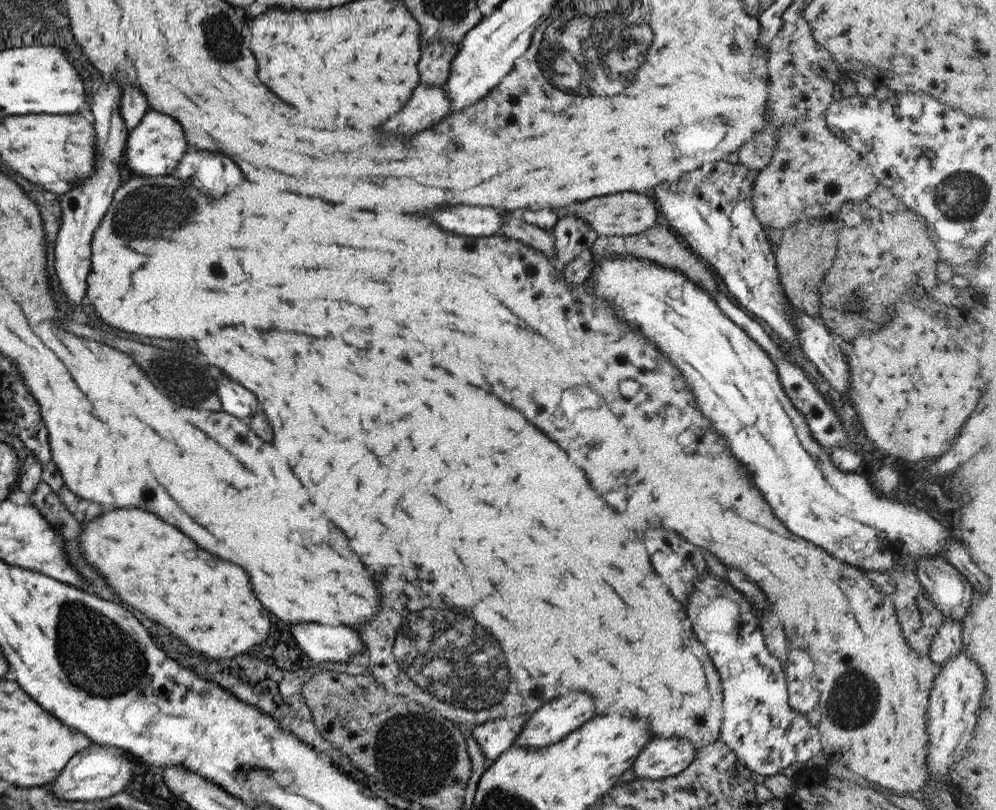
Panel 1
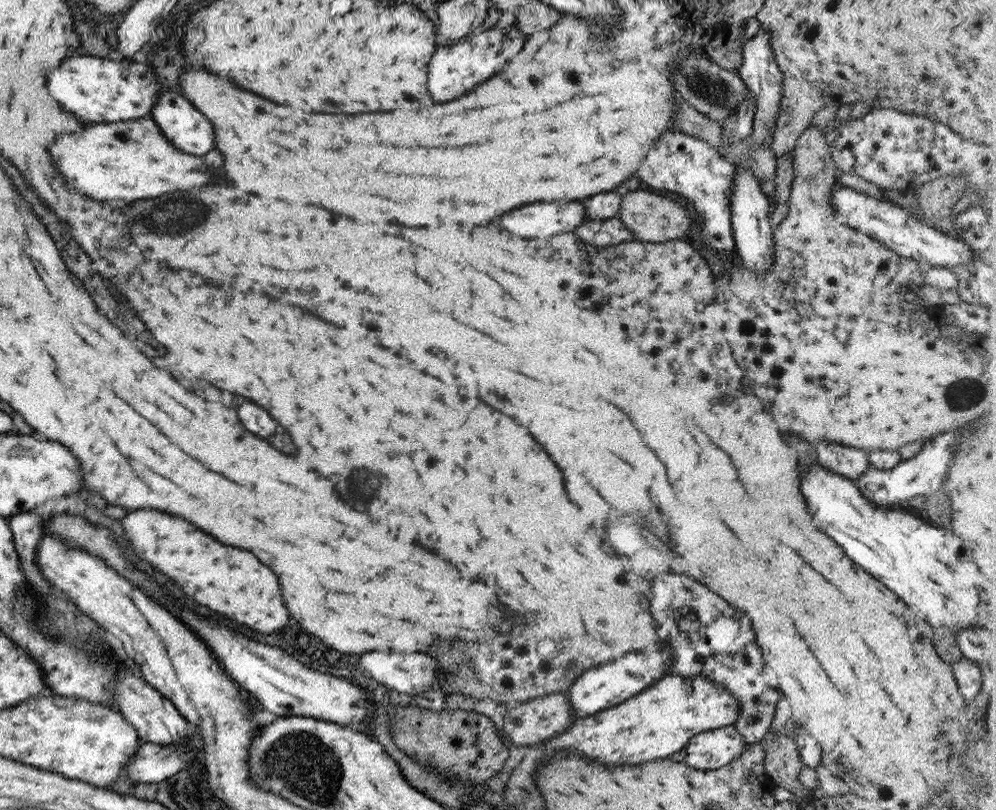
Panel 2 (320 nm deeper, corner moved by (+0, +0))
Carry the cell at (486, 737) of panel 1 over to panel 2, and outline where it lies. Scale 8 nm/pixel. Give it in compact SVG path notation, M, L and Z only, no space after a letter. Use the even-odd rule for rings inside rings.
M560 692L514 704L503 717L502 731L505 732L511 744L519 748L543 744L575 722L569 710L565 693Z

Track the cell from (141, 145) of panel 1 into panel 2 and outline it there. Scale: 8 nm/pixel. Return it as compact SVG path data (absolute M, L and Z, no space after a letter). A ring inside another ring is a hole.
M163 92L159 102L150 110L149 116L161 130L161 134L177 150L193 156L203 156L213 148L213 130L209 120L201 116L179 94Z

